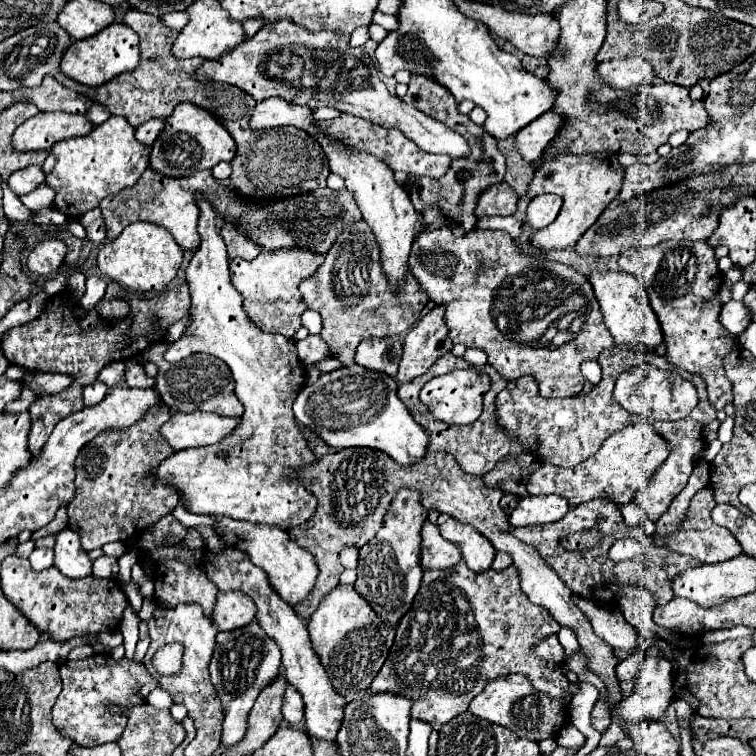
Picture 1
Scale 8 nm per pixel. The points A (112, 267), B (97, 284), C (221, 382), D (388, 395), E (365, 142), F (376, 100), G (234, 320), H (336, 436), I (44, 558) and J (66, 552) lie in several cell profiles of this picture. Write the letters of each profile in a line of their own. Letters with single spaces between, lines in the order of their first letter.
A
B
C
D H
E
F
G
I
J

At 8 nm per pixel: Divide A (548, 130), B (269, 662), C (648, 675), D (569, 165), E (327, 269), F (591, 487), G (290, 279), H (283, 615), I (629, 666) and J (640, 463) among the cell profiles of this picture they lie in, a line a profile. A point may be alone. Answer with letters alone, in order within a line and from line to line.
A
B
C
D
E
F J
G
H
I

